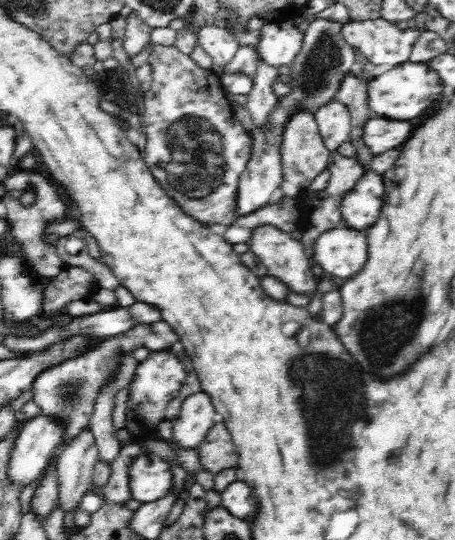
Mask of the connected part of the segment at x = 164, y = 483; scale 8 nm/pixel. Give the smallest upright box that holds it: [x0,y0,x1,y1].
[129,451,172,502]

